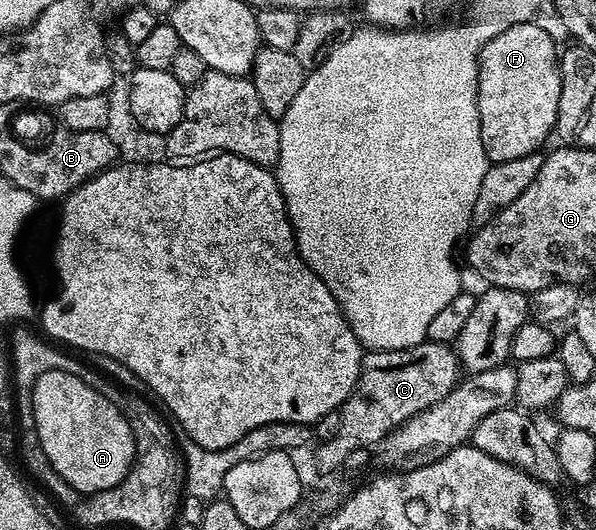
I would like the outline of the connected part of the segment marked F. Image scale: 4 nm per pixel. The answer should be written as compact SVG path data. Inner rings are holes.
M519 23L492 37L477 63L479 123L490 162L538 152L557 128L560 94L559 45L543 27Z

